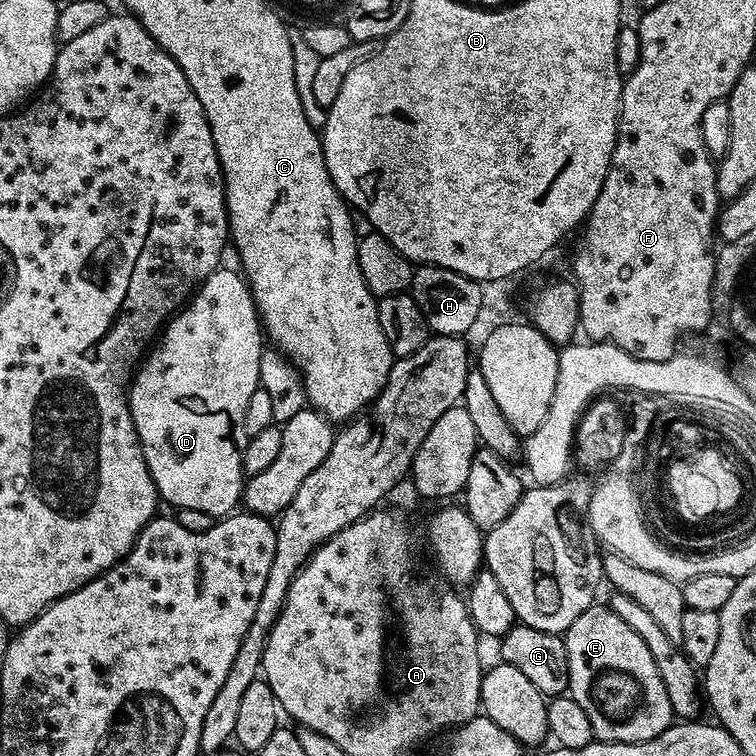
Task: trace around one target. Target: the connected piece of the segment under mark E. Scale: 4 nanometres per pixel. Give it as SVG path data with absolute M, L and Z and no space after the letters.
M593 603L563 633L568 659L568 692L586 710L595 739L606 742L646 742L662 734L674 717L666 686L654 666L646 642L638 638L611 606Z

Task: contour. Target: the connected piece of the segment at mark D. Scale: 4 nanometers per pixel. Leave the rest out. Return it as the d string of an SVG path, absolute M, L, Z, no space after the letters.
M221 266L211 272L183 309L164 325L128 389L128 408L159 499L173 504L173 509L202 510L214 518L229 515L242 500L246 477L240 466L242 448L236 445L236 432L238 436L250 394L260 387L260 357L266 351L266 336L252 291L233 268Z

